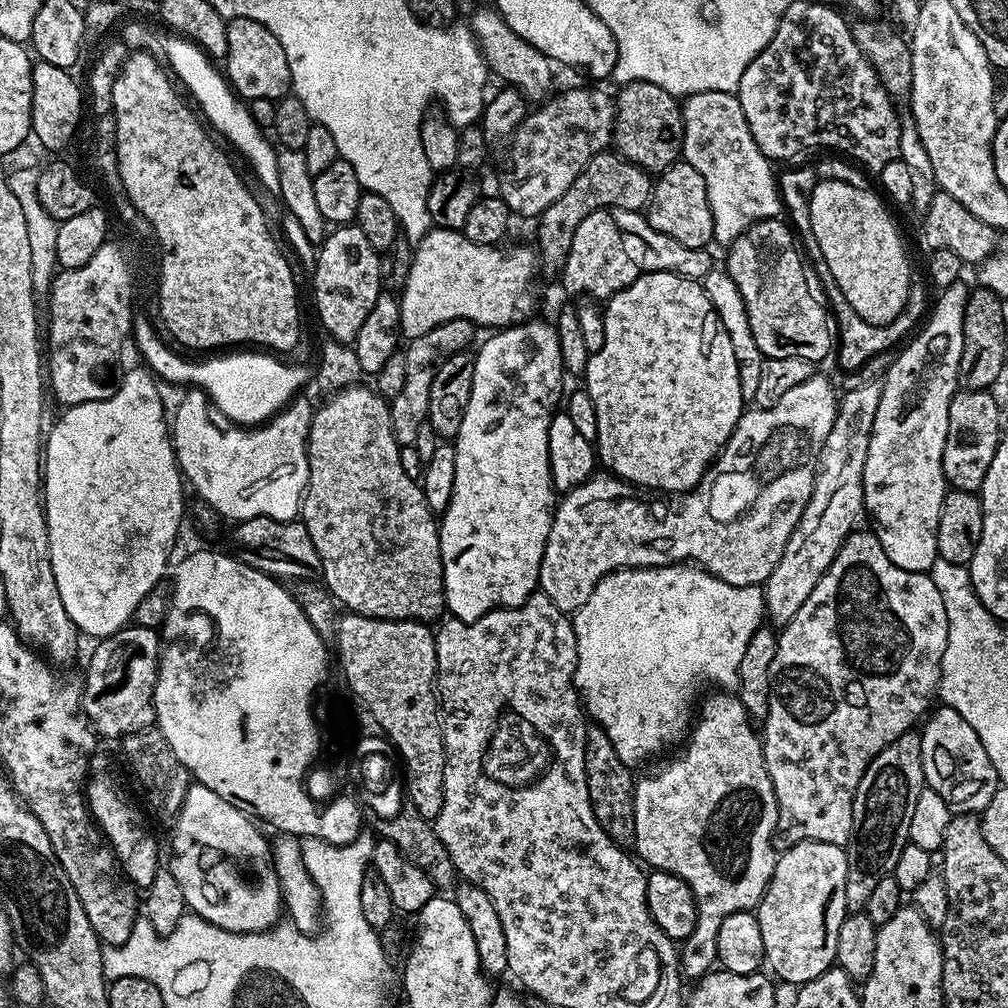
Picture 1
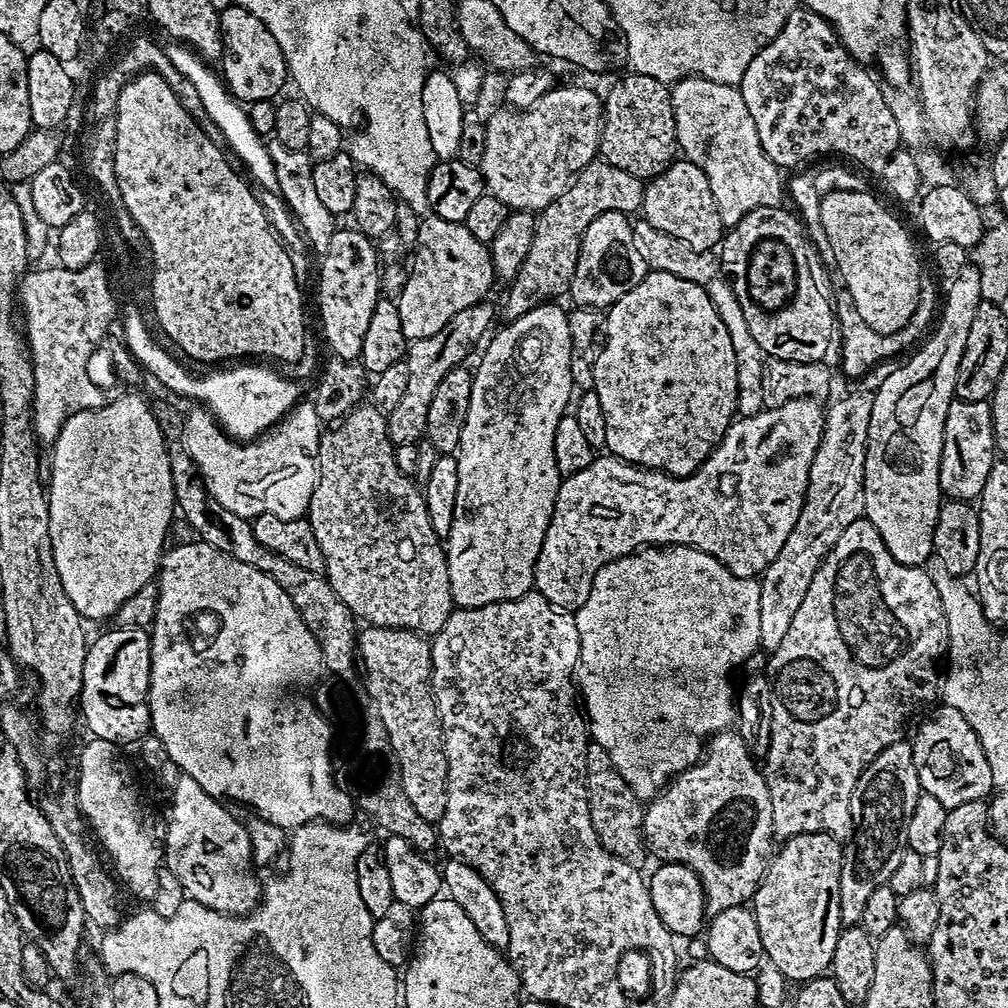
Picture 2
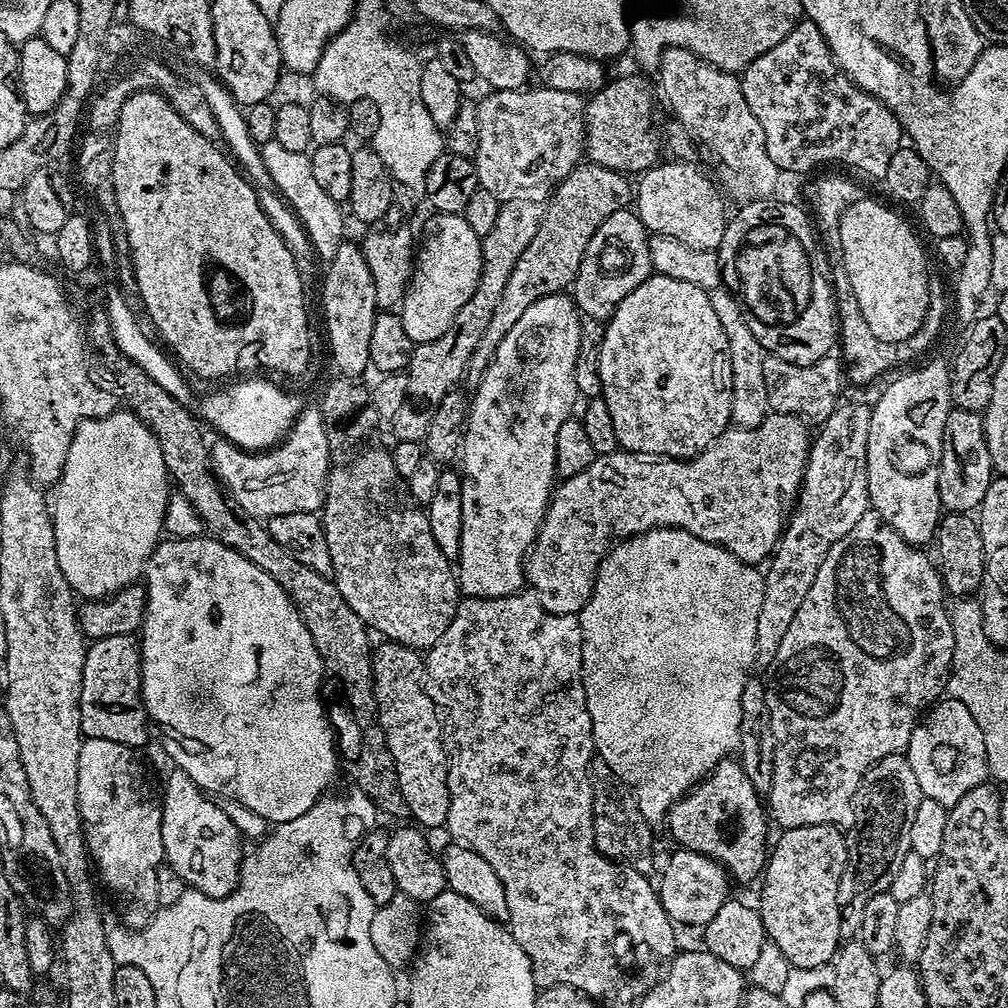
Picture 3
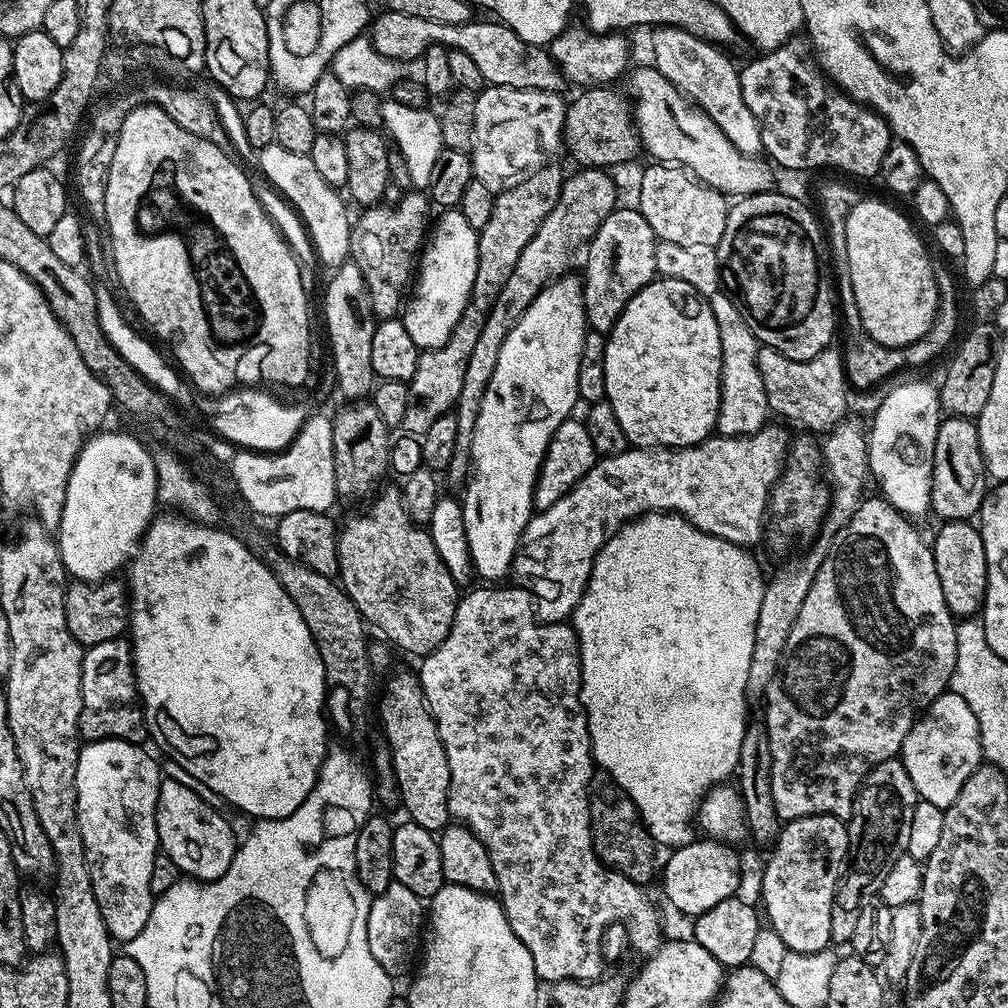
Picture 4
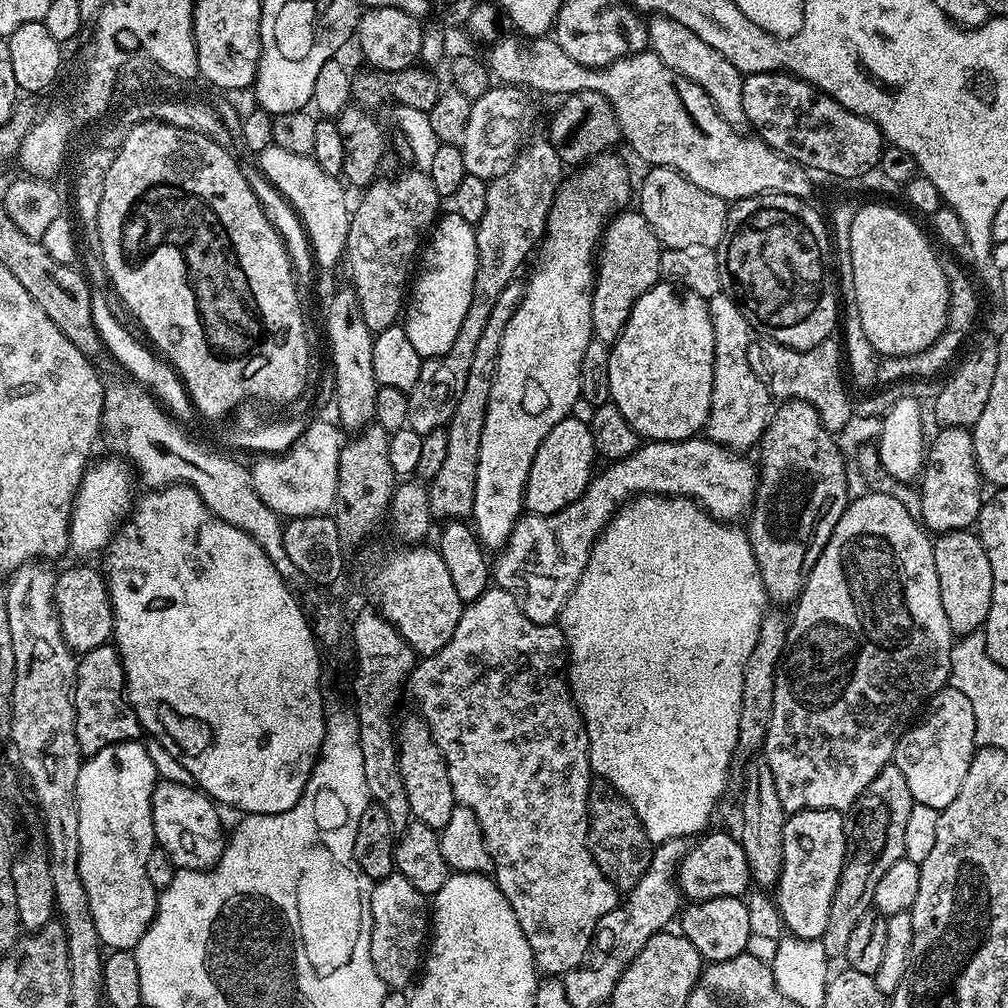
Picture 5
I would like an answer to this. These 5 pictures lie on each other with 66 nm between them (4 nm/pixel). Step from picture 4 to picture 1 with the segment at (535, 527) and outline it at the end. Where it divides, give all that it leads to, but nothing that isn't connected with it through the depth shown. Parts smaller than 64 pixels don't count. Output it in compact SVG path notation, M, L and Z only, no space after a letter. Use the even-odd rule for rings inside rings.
M814 374L806 382L794 386L794 390L786 390L786 394L782 394L782 398L778 398L778 402L774 402L774 406L769 408L753 407L751 410L745 411L744 415L740 417L740 421L737 422L736 429L725 442L724 451L704 471L704 476L698 481L696 487L690 492L683 493L677 499L680 501L676 504L676 512L672 508L664 509L664 504L660 500L654 501L653 504L639 500L635 496L637 493L625 481L621 480L619 476L611 474L603 474L604 476L594 474L586 482L579 484L577 488L571 488L570 491L563 493L552 513L550 534L546 538L546 550L542 554L539 591L543 592L546 598L550 598L550 602L554 602L554 606L558 606L558 610L574 614L584 605L586 598L590 598L590 594L594 594L594 586L598 586L600 579L609 576L611 572L616 572L619 568L661 568L667 564L683 564L685 562L691 562L693 565L703 568L704 571L709 572L711 576L718 577L722 582L730 582L730 586L735 588L745 588L755 584L763 585L764 581L770 578L774 566L778 566L778 558L782 558L782 550L786 550L786 542L790 538L790 534L794 534L794 526L798 526L798 518L802 518L802 510L806 506L806 502L810 502L810 494L814 490L814 482L816 481L816 470L820 463L820 451L826 438L830 435L830 426L834 426L837 403L837 385L835 383L832 385L826 377L820 376L820 374Z

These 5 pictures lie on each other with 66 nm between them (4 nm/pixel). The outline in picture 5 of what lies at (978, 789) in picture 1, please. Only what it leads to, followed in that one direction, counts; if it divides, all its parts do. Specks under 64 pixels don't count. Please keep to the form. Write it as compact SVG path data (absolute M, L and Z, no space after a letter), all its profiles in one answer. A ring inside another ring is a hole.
M945 686L932 697L923 716L921 724L913 723L900 736L894 763L898 770L902 770L906 786L910 786L913 801L939 810L950 806L950 802L958 798L958 789L966 778L966 770L970 770L972 756L978 747L974 706L970 706L962 690Z

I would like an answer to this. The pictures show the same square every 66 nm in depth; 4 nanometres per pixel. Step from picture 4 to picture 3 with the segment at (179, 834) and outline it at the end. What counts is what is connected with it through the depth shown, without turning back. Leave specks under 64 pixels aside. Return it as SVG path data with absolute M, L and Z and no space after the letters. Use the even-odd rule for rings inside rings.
M172 770L164 784L161 830L164 860L184 879L189 889L214 898L235 892L242 859L240 831L222 810L218 810L215 799L205 795L185 772Z

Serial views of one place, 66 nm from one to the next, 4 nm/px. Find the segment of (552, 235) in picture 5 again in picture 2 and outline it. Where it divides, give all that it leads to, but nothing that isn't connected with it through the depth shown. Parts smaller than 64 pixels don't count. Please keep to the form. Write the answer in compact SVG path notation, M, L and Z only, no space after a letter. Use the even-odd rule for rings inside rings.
M556 302L539 304L534 310L522 314L517 320L505 323L503 325L505 328L496 337L493 335L487 341L488 349L485 350L480 365L474 368L470 390L470 410L466 410L466 426L462 426L460 447L455 453L458 462L458 499L454 502L454 526L450 526L450 534L446 538L450 594L456 608L477 608L503 600L517 600L533 591L536 559L542 550L542 538L546 538L546 530L550 526L554 502L558 498L562 479L558 466L554 462L554 433L558 430L558 422L569 411L574 400L574 385L570 374L570 322L568 312L560 309L558 305L559 303Z

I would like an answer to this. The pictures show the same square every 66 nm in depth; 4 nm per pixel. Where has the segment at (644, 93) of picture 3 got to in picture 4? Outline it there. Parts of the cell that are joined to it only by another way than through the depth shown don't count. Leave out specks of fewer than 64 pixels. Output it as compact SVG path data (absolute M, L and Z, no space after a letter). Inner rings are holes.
M616 86L585 87L576 101L567 105L563 147L580 168L612 170L615 164L624 164L641 151L640 135L636 132L634 108L629 97Z

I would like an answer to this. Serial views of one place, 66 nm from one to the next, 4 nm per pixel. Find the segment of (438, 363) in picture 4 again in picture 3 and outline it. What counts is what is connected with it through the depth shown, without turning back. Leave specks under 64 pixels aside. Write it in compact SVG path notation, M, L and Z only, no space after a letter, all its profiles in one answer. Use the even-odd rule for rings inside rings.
M506 201L500 205L500 213L494 221L490 234L482 238L480 245L480 281L476 283L474 294L454 314L450 326L442 333L440 339L431 340L425 344L416 344L412 350L412 357L406 369L408 378L408 403L404 404L394 414L390 422L393 441L422 442L426 438L426 429L442 398L450 394L457 387L459 380L465 379L470 354L478 347L482 334L486 334L486 325L498 307L502 298L502 290L518 266L518 258L522 258L526 246L530 246L534 234L538 234L538 226L544 217L545 205L538 201Z

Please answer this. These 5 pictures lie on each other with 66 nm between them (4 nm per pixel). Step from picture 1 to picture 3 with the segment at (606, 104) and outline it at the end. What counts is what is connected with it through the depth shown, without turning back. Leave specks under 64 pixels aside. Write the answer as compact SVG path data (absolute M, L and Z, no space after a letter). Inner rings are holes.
M536 86L534 90L528 89L516 89L514 91L506 91L504 89L495 89L489 91L488 96L483 99L480 98L477 103L479 110L479 140L478 150L472 161L478 174L478 180L481 188L489 190L490 194L498 198L501 203L506 201L538 201L542 202L547 199L546 187L553 187L564 180L576 168L577 164L581 163L583 156L585 155L584 144L585 144L585 116L584 106L585 99L576 93L566 92L564 90L556 90L550 87Z

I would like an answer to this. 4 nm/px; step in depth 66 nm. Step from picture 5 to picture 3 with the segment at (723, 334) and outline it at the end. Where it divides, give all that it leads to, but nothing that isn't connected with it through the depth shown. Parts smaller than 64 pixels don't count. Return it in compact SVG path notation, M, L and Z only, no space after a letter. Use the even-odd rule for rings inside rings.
M721 286L711 289L708 297L710 306L714 306L714 314L718 314L718 322L722 322L722 330L726 330L726 342L730 350L730 370L732 371L732 424L742 428L756 428L770 414L766 398L766 378L762 374L762 362L765 350L750 334L750 326L746 326L746 318L742 318L742 310L727 288Z

